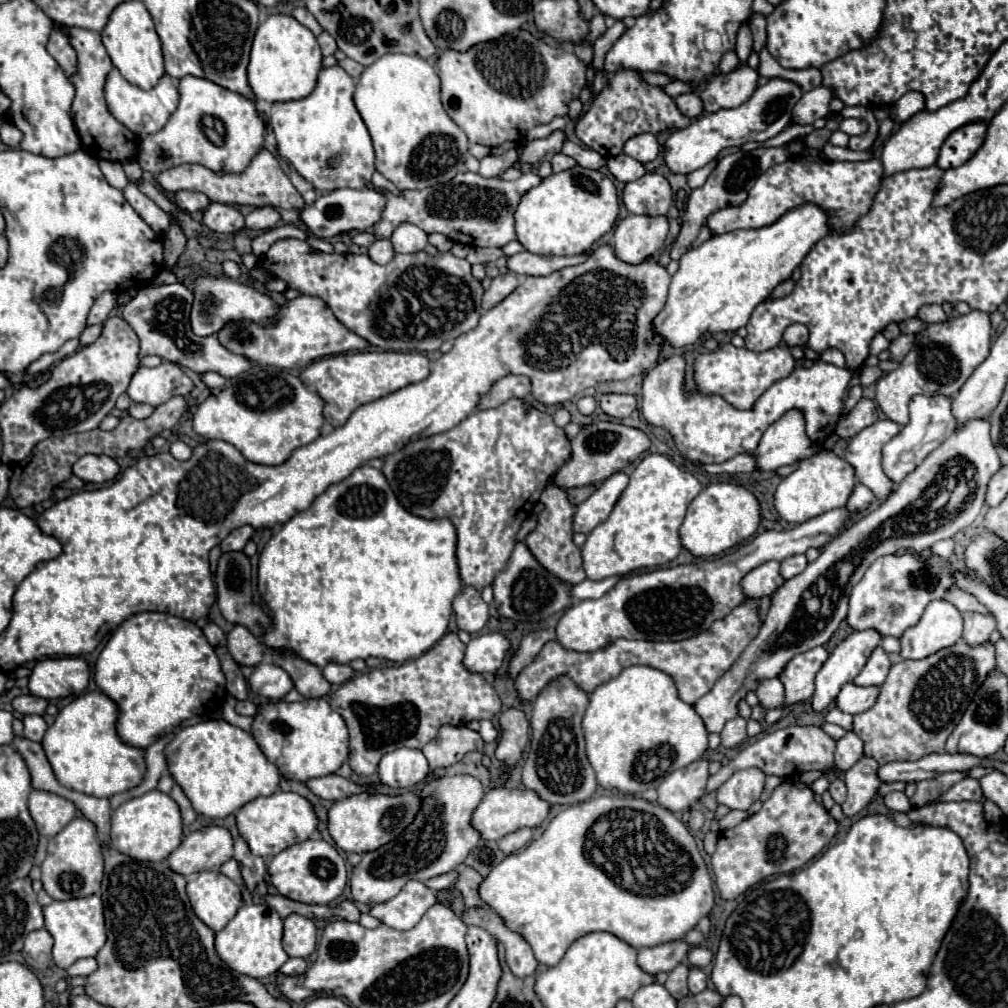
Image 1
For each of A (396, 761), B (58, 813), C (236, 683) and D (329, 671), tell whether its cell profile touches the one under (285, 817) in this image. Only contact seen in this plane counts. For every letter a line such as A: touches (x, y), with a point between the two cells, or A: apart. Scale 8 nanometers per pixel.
A: apart
B: apart
C: apart
D: apart

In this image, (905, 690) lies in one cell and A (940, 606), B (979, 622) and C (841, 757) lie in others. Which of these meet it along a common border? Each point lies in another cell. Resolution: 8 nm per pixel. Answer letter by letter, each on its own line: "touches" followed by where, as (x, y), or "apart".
A: touches (932, 653)
B: touches (973, 644)
C: touches (860, 740)

